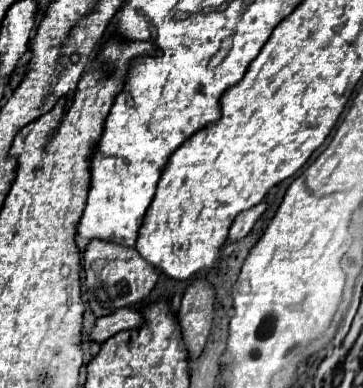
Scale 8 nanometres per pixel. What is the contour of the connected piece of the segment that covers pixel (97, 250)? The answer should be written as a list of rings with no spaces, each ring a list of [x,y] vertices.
[[[94,238],[84,250],[84,276],[88,304],[100,318],[120,308],[134,306],[142,298],[146,298],[158,280],[158,270],[154,270],[154,266],[150,266],[150,262],[146,262],[134,246],[114,246],[112,242],[102,242],[100,238]]]

